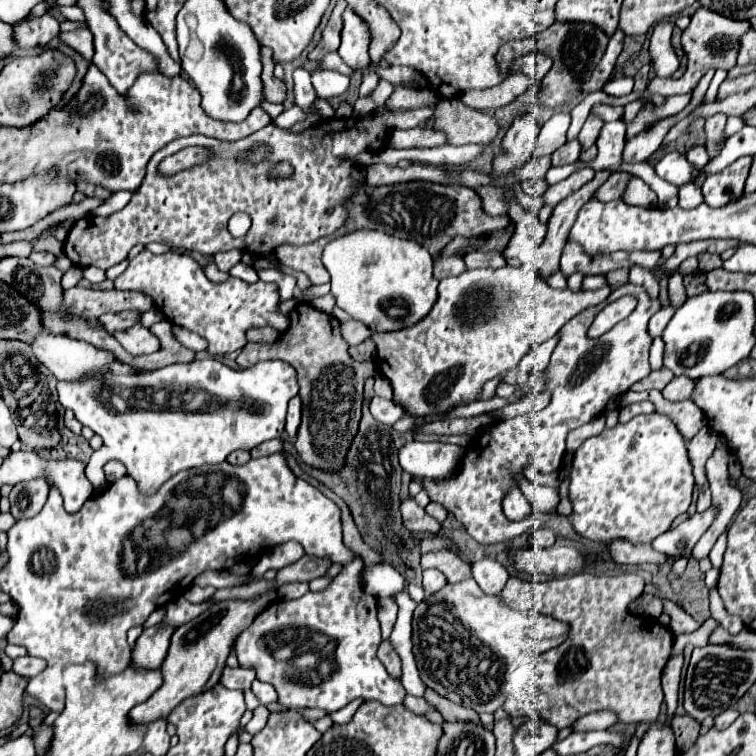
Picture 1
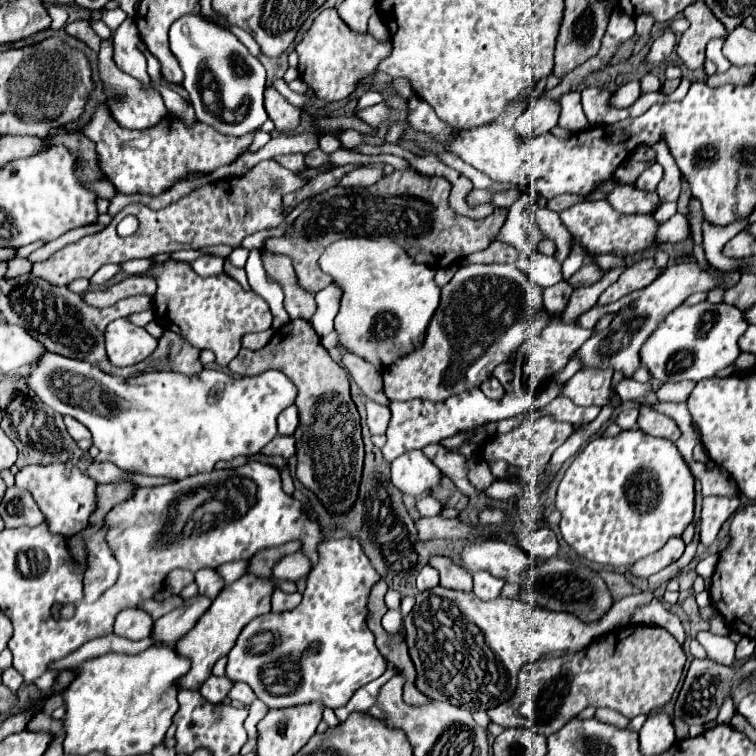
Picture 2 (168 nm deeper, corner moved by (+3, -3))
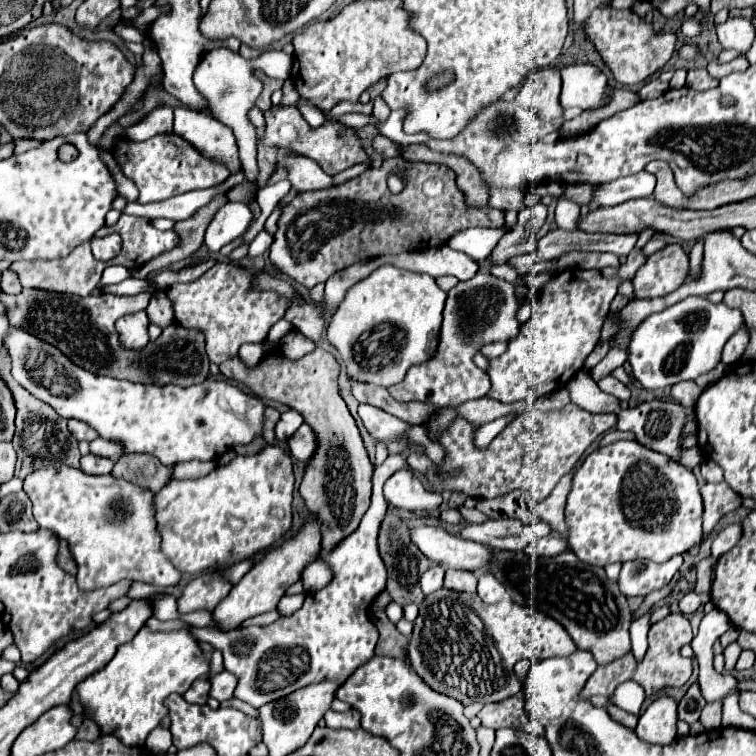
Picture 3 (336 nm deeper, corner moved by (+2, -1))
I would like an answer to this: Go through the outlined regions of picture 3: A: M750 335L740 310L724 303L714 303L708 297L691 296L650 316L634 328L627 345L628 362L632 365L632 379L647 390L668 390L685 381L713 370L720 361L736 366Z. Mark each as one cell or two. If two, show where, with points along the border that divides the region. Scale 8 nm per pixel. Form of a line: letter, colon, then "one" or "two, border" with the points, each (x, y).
A: two, border (744, 327), (742, 326), (738, 329), (723, 345), (720, 354), (721, 360)

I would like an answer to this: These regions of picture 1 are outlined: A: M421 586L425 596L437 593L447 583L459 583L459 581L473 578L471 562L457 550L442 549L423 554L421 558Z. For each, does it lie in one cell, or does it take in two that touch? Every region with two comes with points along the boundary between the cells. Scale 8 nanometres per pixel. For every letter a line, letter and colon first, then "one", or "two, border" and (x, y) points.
A: two, border (423, 569), (429, 567), (436, 568), (445, 577), (447, 582)

